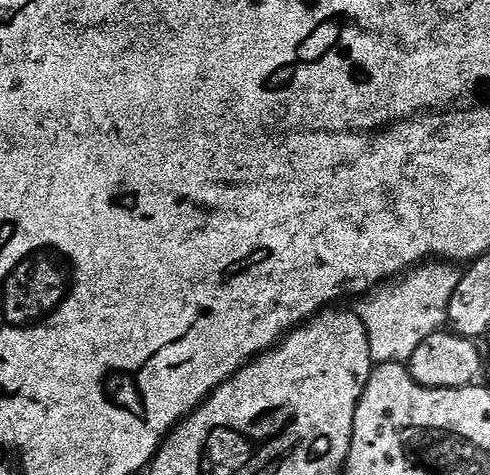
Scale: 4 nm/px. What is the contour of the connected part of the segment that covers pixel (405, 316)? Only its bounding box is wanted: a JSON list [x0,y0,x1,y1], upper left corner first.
[360,259,462,363]

